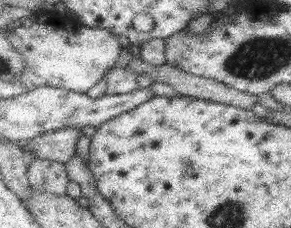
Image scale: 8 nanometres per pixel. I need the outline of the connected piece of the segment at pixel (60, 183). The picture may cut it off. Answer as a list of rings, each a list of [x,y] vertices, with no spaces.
[[[40,157],[32,160],[29,178],[35,189],[51,191],[58,195],[68,195],[68,185],[72,180],[65,163]]]

